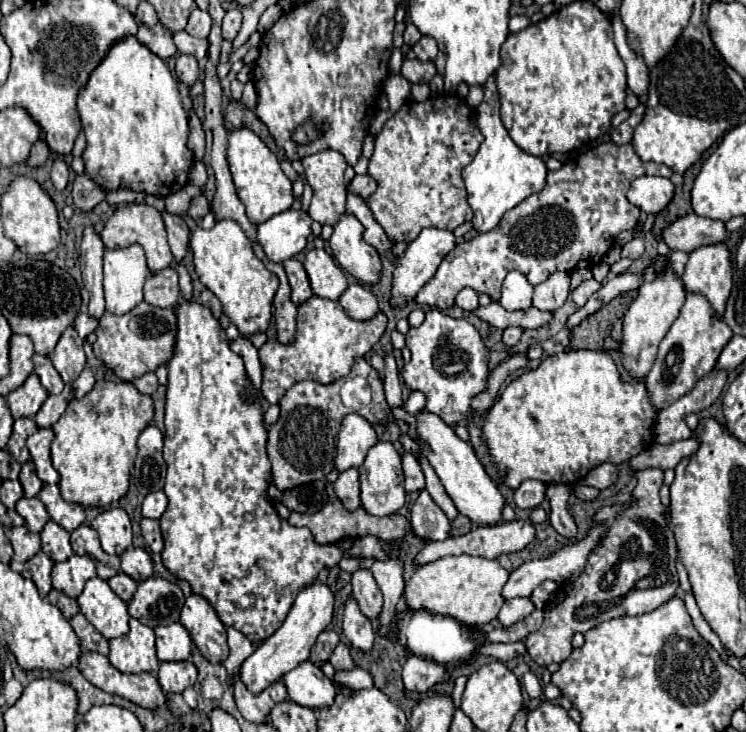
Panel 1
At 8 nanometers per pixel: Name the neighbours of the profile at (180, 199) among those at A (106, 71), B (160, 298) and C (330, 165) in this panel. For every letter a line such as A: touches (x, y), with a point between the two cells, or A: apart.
A: touches (176, 191)
B: apart
C: apart

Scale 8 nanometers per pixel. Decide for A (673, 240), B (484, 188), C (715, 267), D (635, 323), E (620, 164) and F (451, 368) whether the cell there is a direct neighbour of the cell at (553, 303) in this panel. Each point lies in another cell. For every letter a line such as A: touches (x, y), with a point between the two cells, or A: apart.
A: apart
B: apart
C: apart
D: apart
E: touches (552, 273)
F: apart

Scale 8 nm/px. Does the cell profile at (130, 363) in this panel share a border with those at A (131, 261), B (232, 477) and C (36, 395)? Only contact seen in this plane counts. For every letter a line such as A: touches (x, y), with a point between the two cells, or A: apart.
A: touches (123, 314)
B: touches (175, 336)
C: apart

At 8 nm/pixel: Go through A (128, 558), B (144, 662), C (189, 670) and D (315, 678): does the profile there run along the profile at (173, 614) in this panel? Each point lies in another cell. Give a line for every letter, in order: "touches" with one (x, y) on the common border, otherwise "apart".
A: touches (145, 579)
B: touches (141, 622)
C: apart
D: apart

